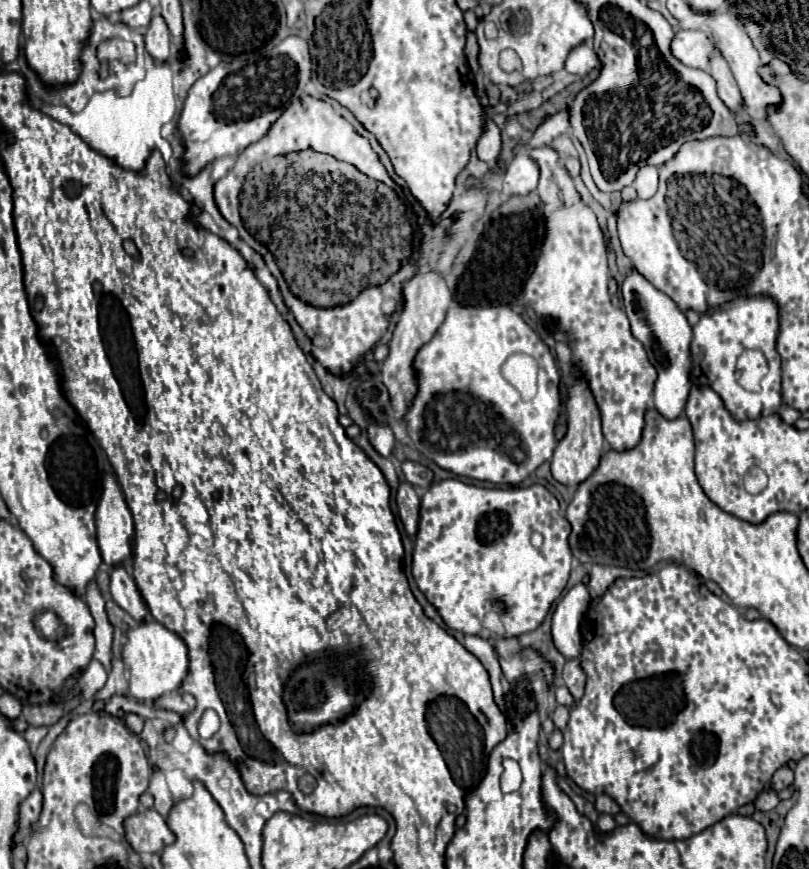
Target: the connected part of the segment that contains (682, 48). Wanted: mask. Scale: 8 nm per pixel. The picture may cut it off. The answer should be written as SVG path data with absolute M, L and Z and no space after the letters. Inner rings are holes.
M700 30L676 32L676 36L672 40L672 54L680 62L684 62L692 68L708 70L714 48L716 48L716 40Z

